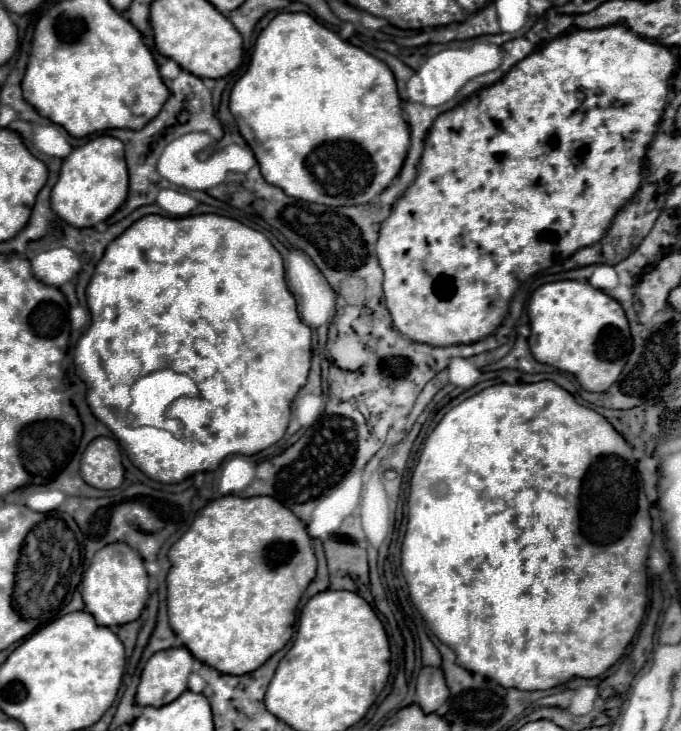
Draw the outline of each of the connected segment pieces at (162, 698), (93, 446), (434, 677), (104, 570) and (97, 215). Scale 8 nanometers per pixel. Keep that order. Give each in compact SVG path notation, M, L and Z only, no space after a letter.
M184 646L156 652L142 670L136 704L162 706L176 700L188 688L192 664L194 656Z
M112 438L92 440L82 456L80 472L84 482L94 488L100 490L118 488L124 482L124 468L116 440Z
M426 666L422 668L418 680L416 680L416 702L424 712L436 712L440 704L444 704L450 696L450 690L446 686L444 670Z
M114 542L98 550L92 558L92 564L84 572L80 583L80 591L86 612L90 612L100 626L122 626L128 622L134 622L140 612L146 606L146 600L150 596L148 590L150 578L144 570L142 556L132 550L124 542Z
M96 136L84 146L74 148L72 154L64 158L50 202L52 210L68 224L74 224L76 228L90 228L114 214L126 200L126 194L128 170L124 162L124 144L112 136Z

